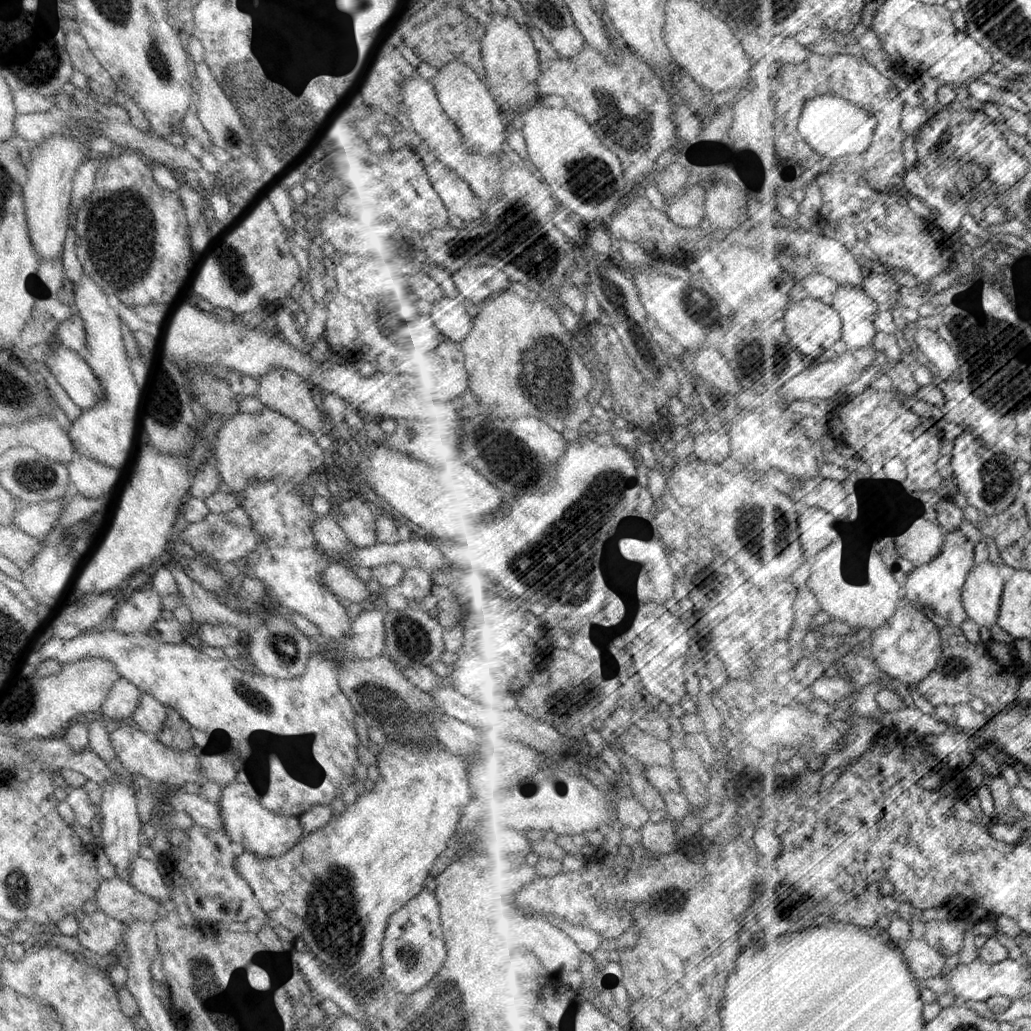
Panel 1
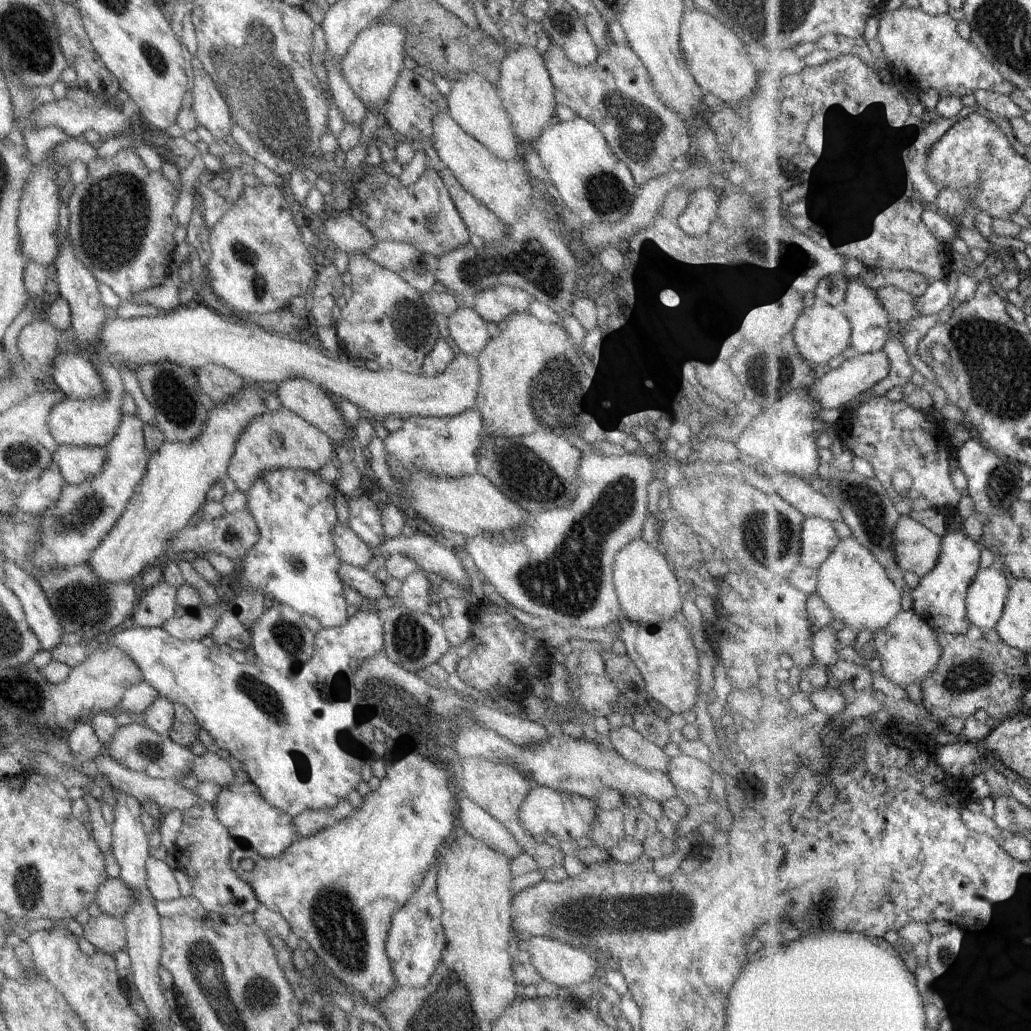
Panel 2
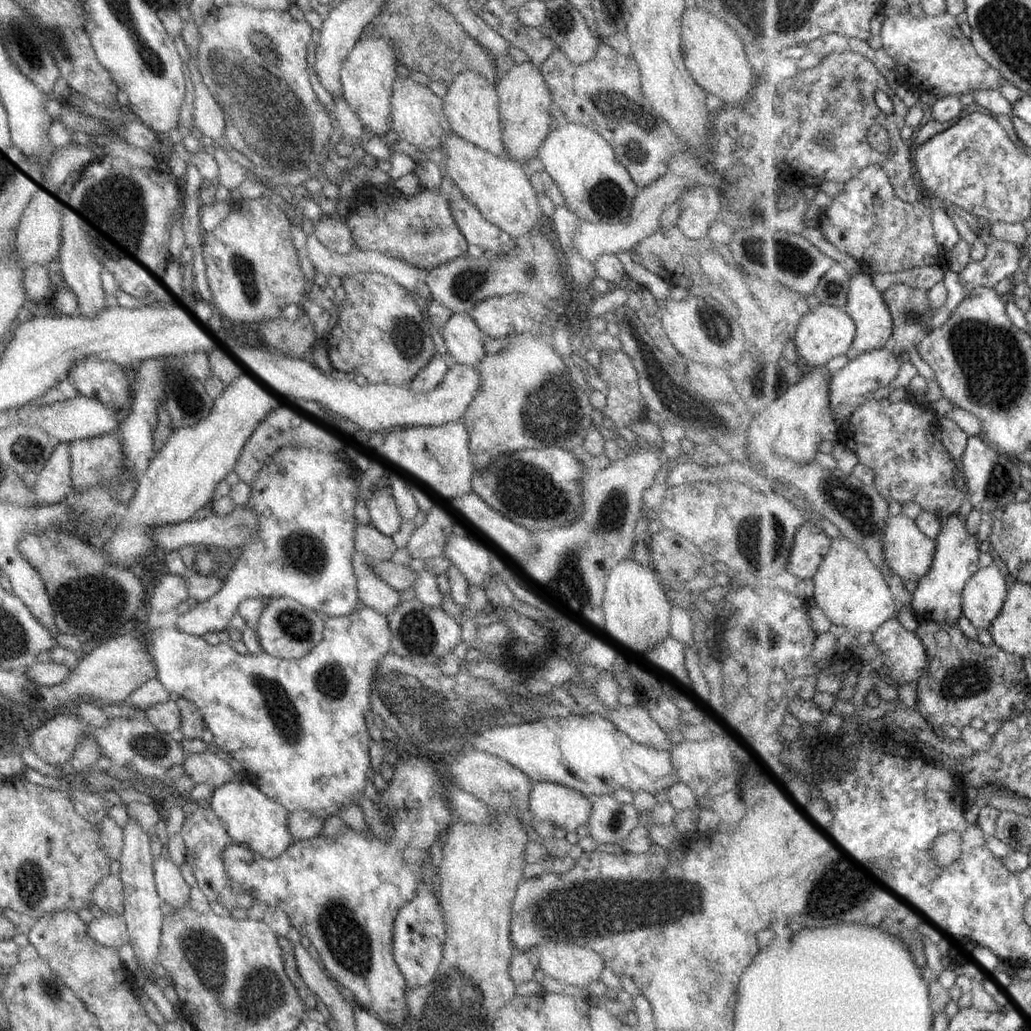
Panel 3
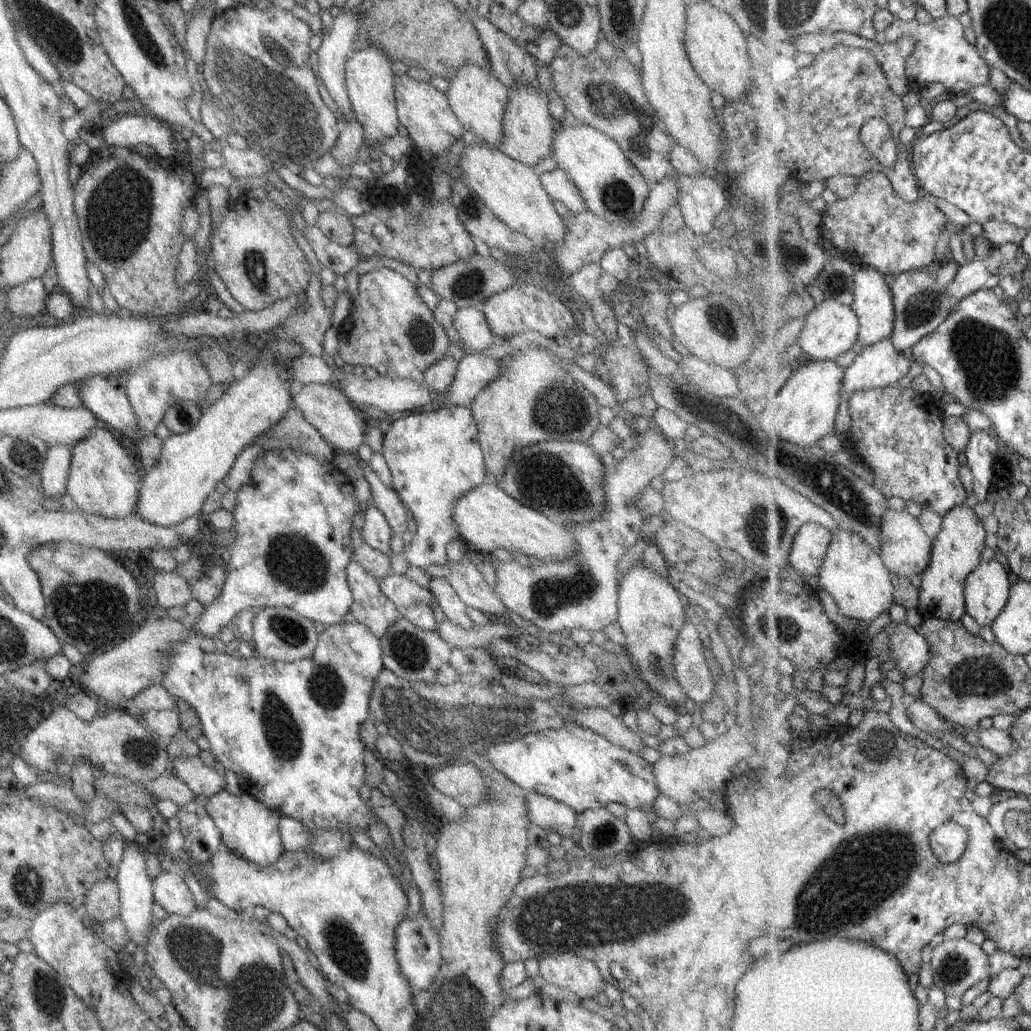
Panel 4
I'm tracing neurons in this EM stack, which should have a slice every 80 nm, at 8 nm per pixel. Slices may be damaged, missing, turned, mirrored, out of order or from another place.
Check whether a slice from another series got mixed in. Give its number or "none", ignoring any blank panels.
none

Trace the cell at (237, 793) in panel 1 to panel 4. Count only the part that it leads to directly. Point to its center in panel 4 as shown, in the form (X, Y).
(246, 828)

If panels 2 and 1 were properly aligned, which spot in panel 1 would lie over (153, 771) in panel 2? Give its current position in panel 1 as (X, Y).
(145, 774)

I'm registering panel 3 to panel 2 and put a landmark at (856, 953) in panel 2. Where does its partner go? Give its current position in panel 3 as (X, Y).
(864, 943)

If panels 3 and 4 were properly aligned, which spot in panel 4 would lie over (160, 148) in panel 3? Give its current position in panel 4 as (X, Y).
(164, 143)

